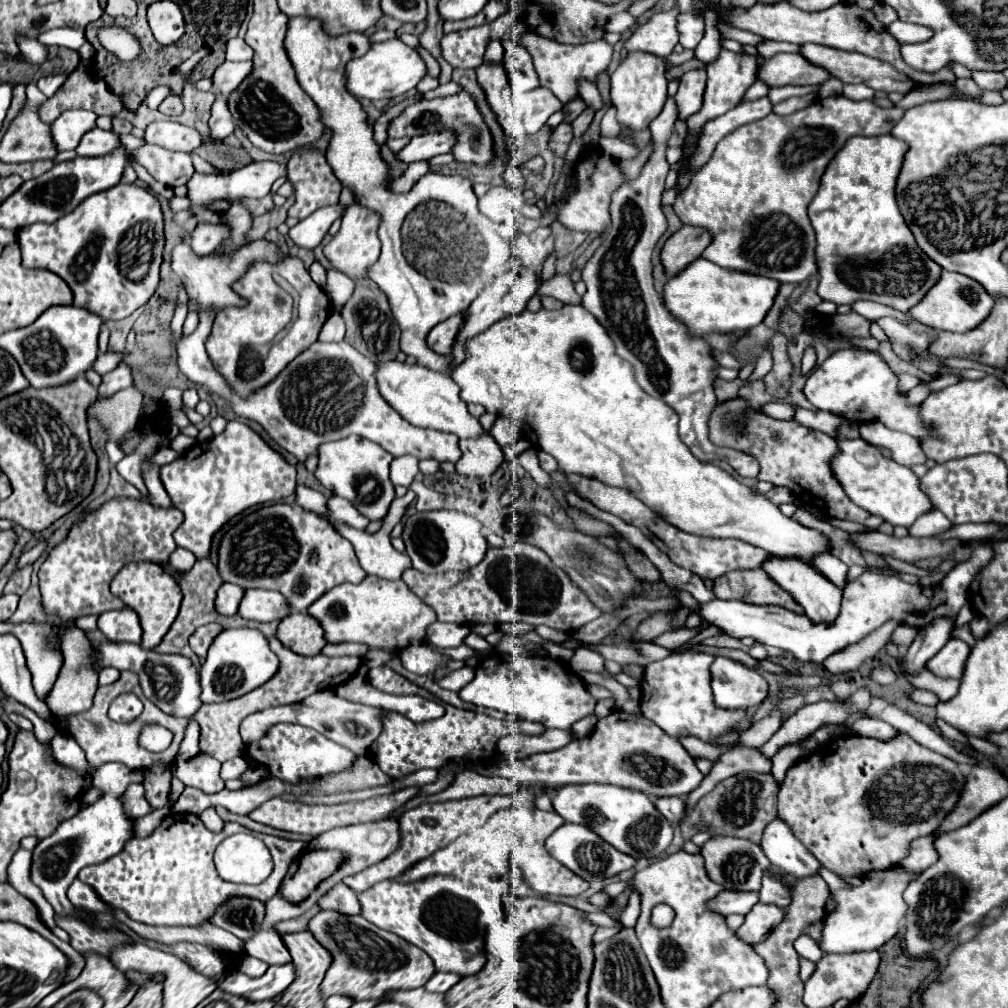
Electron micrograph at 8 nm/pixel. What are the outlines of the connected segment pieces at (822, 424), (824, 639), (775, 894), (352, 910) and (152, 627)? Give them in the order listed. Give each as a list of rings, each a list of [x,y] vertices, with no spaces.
[[[794,406],[794,420],[800,422],[800,424],[804,424],[804,426],[816,428],[816,430],[826,430],[826,432],[832,436],[832,434],[834,434],[834,428],[836,428],[838,422],[844,420],[844,418],[840,418],[840,416],[836,416],[836,414],[830,414],[830,412],[820,412],[820,410],[812,412],[812,410],[806,410],[806,408],[800,408],[800,406]]]
[[[980,546],[972,552],[972,558],[968,562],[954,566],[936,586],[908,584],[896,576],[886,576],[866,570],[864,574],[860,574],[858,578],[846,584],[843,589],[840,618],[836,618],[830,624],[828,622],[816,624],[806,614],[796,614],[780,606],[754,606],[738,600],[730,600],[730,602],[712,600],[708,604],[702,604],[698,614],[734,638],[750,636],[760,644],[786,650],[802,662],[824,662],[832,652],[844,648],[846,644],[858,642],[860,638],[864,638],[866,634],[870,634],[872,630],[880,628],[890,620],[920,630],[924,628],[924,624],[936,620],[936,616],[956,616],[958,610],[968,600],[966,592],[972,582],[972,576],[990,560],[992,560],[992,550]]]
[[[764,874],[762,888],[758,894],[760,894],[760,902],[766,904],[774,904],[780,908],[786,908],[790,904],[790,888],[770,874]]]
[[[336,884],[336,888],[332,888],[332,892],[326,892],[320,900],[318,900],[320,908],[330,908],[330,910],[338,910],[342,914],[360,914],[360,904],[356,898],[356,892],[352,892],[352,888],[348,888],[346,884]]]
[[[150,562],[126,564],[124,570],[120,570],[118,576],[112,580],[110,590],[114,596],[124,600],[124,604],[130,606],[140,616],[140,624],[143,629],[141,646],[145,650],[153,650],[160,644],[164,634],[168,632],[170,624],[178,616],[178,608],[182,602],[178,580],[172,578],[170,574],[166,574],[164,568],[160,568],[158,564],[150,564]]]

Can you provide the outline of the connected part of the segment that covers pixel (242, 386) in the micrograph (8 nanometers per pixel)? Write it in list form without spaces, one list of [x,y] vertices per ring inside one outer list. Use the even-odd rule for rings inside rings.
[[[284,258],[280,264],[266,264],[266,262],[258,262],[254,264],[236,284],[234,290],[244,294],[248,298],[248,304],[244,308],[224,308],[212,326],[212,334],[206,342],[206,352],[212,358],[216,370],[232,384],[232,388],[240,394],[240,396],[248,396],[250,392],[254,392],[256,388],[262,388],[264,384],[268,384],[268,380],[274,380],[276,374],[286,368],[286,364],[290,360],[294,360],[300,352],[304,352],[310,344],[314,344],[318,340],[320,328],[326,322],[328,314],[330,314],[330,304],[328,298],[324,294],[324,290],[310,278],[308,270],[304,268],[302,260],[298,258]],[[294,296],[298,296],[298,316],[294,314]],[[256,356],[254,360],[260,364],[260,370],[254,376],[246,376],[242,370],[246,366],[246,360]]]

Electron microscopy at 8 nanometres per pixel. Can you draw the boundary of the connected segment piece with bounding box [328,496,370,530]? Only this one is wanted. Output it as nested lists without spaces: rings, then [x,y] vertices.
[[[334,496],[328,500],[328,508],[330,508],[330,514],[332,518],[340,520],[340,522],[346,522],[358,530],[364,530],[368,526],[368,518],[366,516],[360,516],[360,512],[356,512],[356,508],[352,506],[350,500],[342,500],[340,496]]]

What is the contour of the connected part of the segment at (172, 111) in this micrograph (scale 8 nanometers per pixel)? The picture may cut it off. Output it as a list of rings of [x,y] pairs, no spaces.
[[[168,96],[168,98],[160,104],[158,110],[160,110],[162,114],[166,114],[166,116],[178,116],[178,114],[184,112],[182,98],[180,98],[180,96]]]

